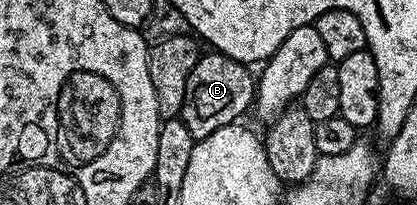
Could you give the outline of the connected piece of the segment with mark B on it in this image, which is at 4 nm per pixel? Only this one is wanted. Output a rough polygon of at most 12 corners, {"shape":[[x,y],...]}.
{"shape":[[208,50],[190,70],[179,119],[192,137],[253,107],[253,69]]}

